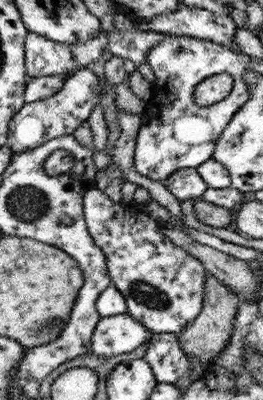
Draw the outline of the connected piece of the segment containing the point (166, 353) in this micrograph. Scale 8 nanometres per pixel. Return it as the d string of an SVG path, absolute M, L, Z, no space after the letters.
M153 333L149 338L150 348L143 358L151 363L159 383L173 384L192 376L189 360L179 341L180 337L174 333Z

